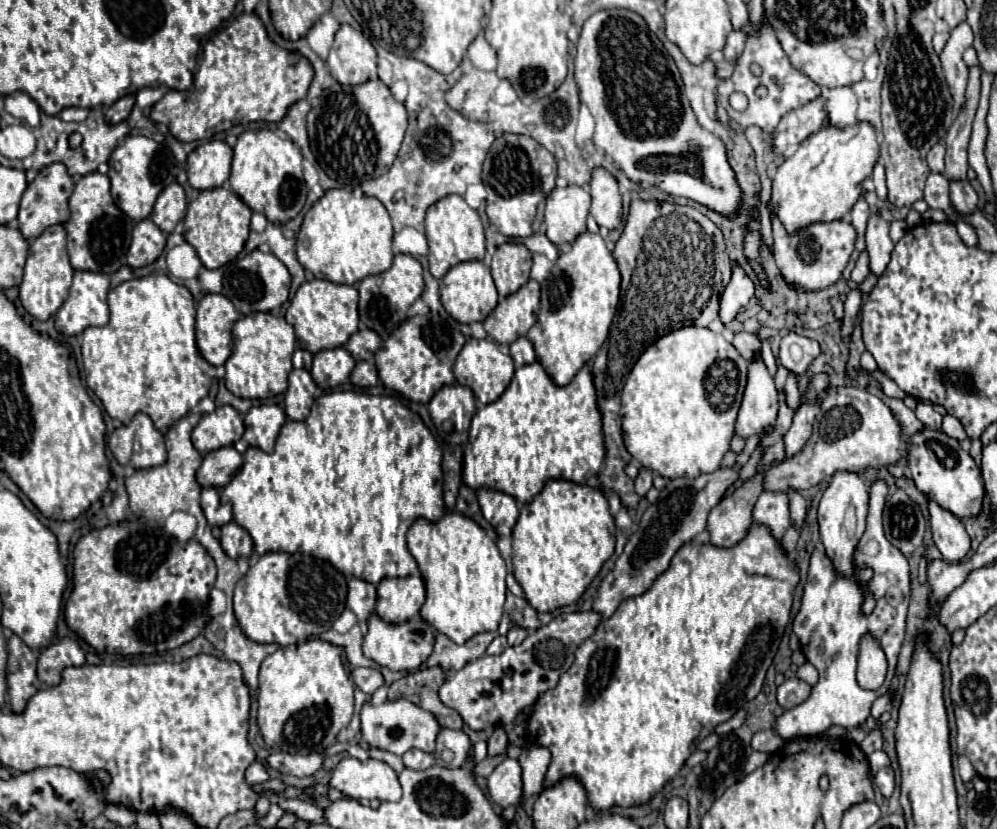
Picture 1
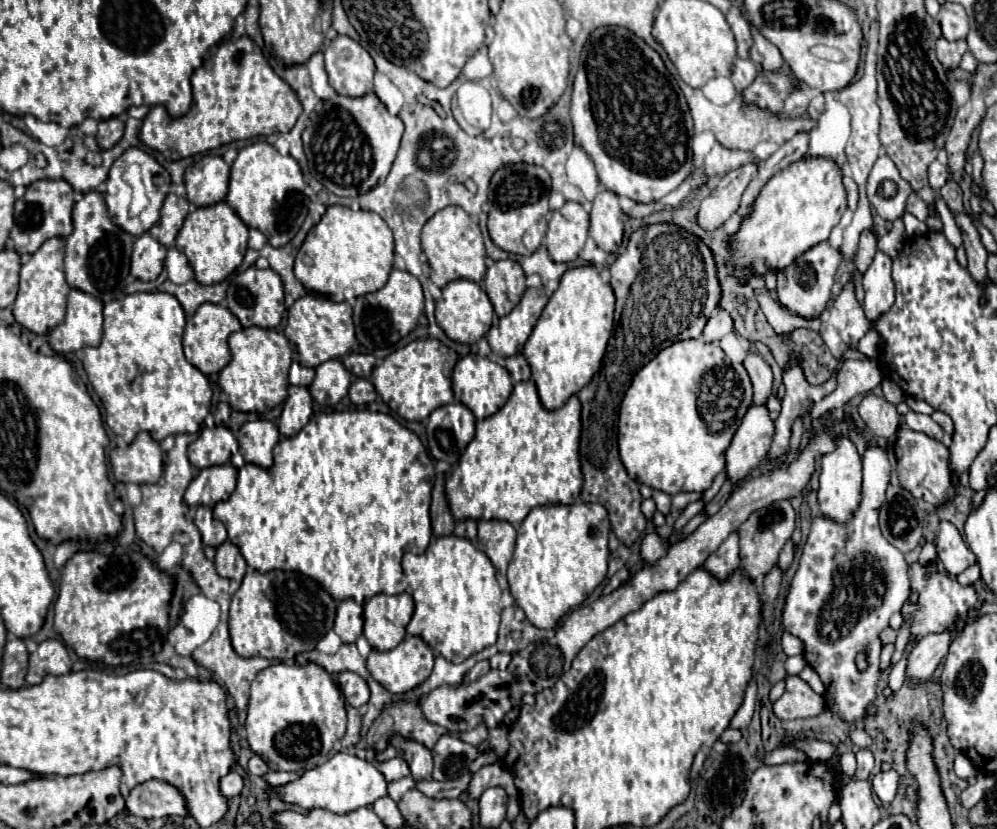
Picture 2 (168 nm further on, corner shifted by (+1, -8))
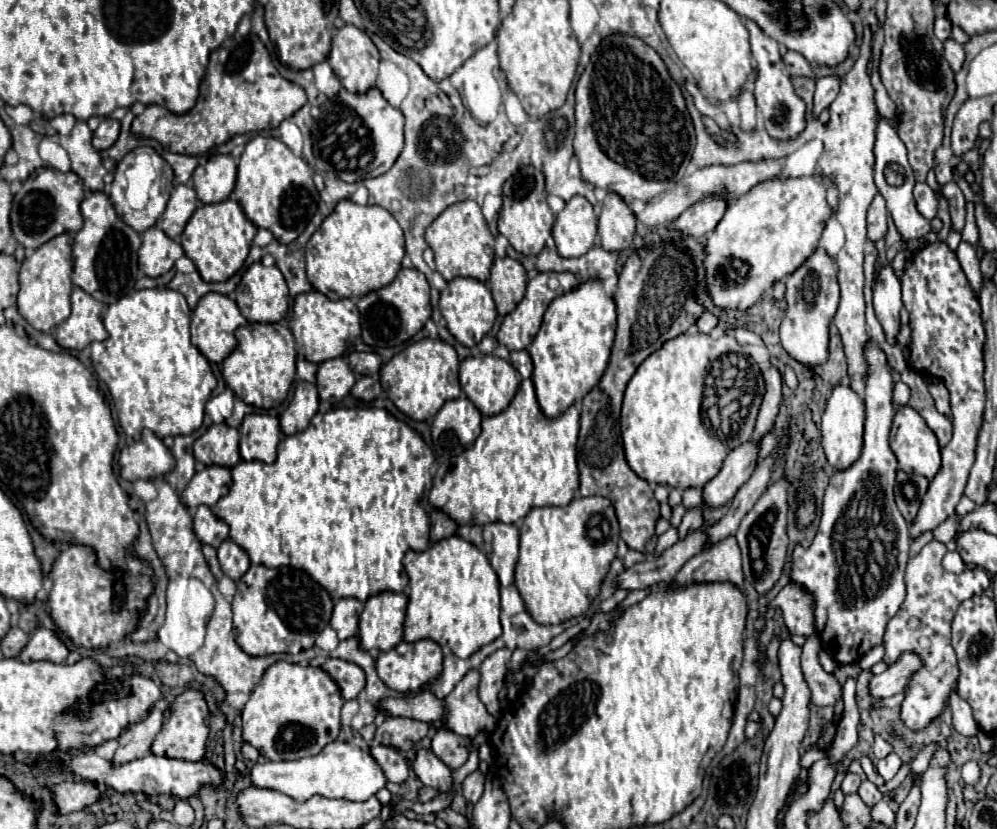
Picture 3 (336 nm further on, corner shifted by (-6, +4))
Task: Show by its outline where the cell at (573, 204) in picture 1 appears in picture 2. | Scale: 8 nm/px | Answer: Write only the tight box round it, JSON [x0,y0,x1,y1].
[546,201,588,263]

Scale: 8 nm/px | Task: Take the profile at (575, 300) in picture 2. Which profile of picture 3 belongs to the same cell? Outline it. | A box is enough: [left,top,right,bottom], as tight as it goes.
[527,281,615,417]

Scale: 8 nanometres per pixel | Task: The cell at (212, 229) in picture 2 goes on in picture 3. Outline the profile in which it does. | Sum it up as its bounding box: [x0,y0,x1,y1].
[179,199,257,283]

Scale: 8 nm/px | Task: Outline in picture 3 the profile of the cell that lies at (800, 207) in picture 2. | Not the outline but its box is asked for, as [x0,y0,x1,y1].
[705,177,833,311]

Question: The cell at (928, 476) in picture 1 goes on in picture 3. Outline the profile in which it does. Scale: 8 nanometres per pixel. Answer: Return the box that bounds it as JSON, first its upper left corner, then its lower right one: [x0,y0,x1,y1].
[889,405,941,479]

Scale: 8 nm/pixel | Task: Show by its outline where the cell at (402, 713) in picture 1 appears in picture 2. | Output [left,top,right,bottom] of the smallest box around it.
[390,735,432,781]

